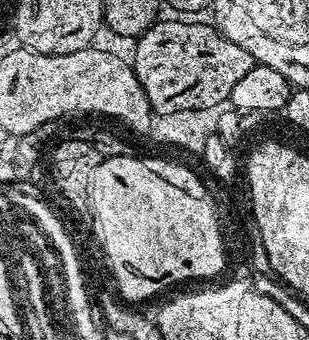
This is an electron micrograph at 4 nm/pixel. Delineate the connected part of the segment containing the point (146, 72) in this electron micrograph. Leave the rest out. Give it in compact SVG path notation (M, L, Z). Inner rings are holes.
M173 18L177 20L158 19L142 36L136 37L131 51L131 67L133 73L145 91L145 97L150 109L157 116L175 114L179 110L216 109L217 104L228 101L231 90L235 90L235 82L247 74L255 63L253 56L243 50L243 46L235 46L235 42L227 39L223 33L217 31L212 23L188 24L188 19Z

